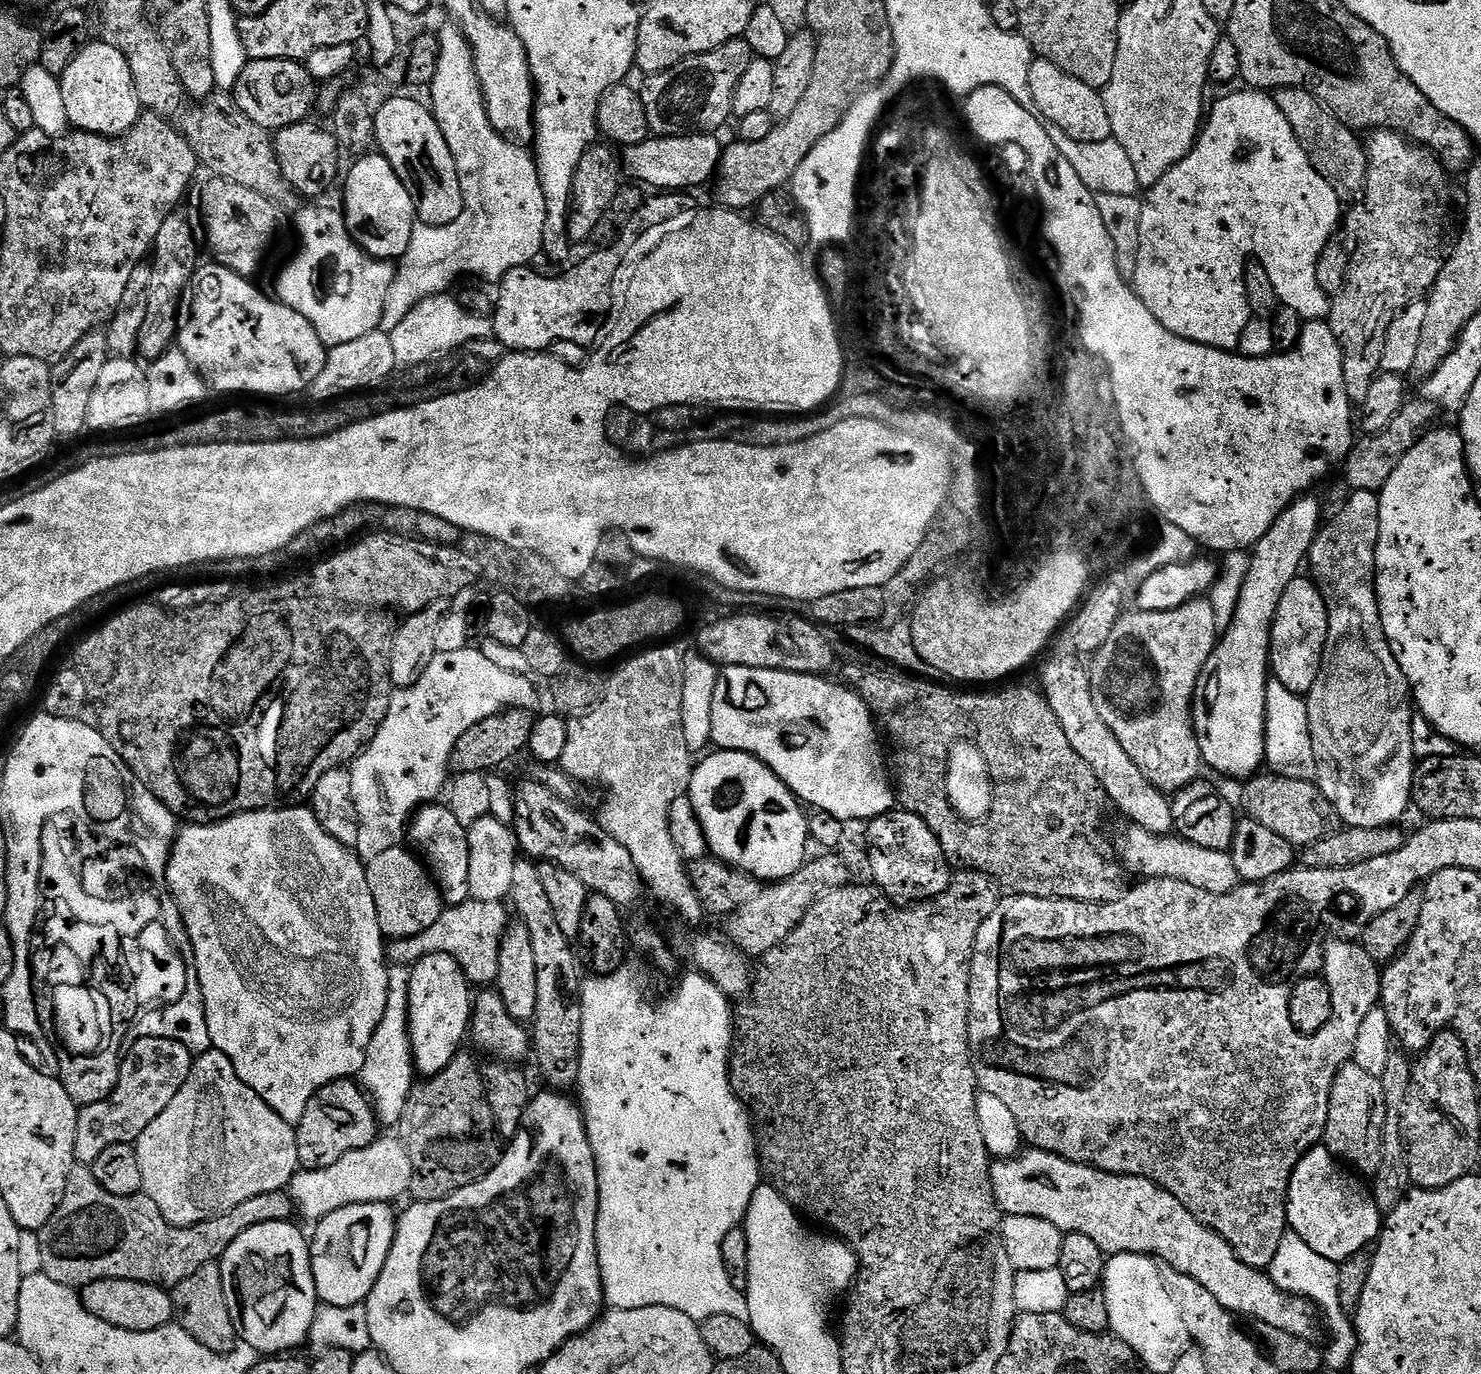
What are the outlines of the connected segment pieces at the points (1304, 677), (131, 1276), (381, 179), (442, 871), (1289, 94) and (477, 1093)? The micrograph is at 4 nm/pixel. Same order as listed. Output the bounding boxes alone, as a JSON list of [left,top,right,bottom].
[[1270,578,1327,697],[38,1166,294,1290],[344,155,418,261],[406,802,470,905],[1273,88,1368,202],[398,1050,502,1202]]

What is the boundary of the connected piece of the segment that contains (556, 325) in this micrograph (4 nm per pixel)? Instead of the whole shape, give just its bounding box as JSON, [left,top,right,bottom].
[490,248,610,354]

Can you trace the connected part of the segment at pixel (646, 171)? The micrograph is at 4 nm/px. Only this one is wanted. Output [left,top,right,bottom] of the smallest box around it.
[622,134,722,192]

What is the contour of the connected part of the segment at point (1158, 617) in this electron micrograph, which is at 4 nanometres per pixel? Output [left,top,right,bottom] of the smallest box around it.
[1091,598,1218,794]

